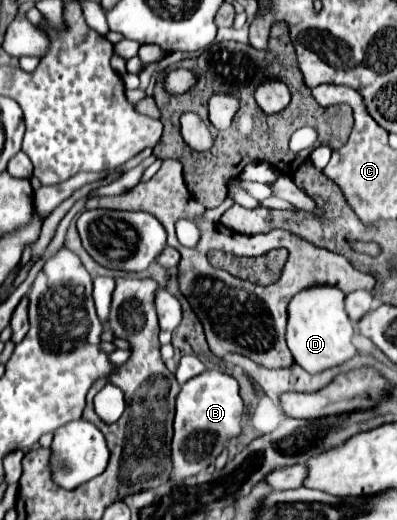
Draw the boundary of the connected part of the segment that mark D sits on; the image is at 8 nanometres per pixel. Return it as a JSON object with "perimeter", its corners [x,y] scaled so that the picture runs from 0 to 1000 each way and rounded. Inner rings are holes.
{"perimeter":[[[791,550],[746,565],[725,588],[720,658],[741,692],[781,719],[861,704],[902,681],[897,665],[887,662],[897,631],[866,596],[866,573],[866,562],[846,550]]]}

